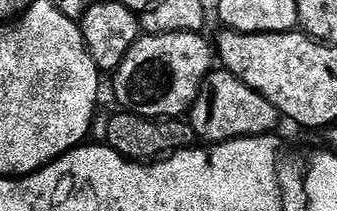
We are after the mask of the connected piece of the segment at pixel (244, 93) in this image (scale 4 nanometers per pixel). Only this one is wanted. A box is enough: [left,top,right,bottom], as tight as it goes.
[189,70,281,145]

